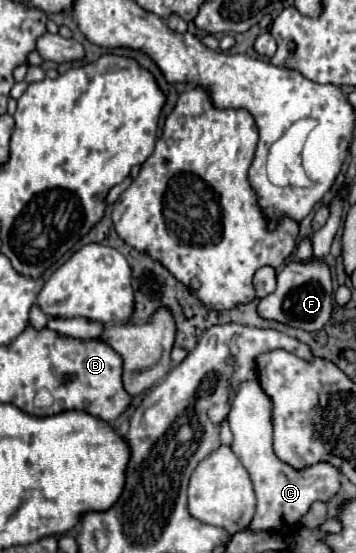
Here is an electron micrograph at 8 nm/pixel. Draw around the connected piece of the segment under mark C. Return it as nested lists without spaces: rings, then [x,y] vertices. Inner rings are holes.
[[[256,380],[240,382],[230,406],[228,422],[234,434],[232,452],[248,470],[256,492],[256,514],[248,526],[250,532],[282,532],[290,534],[300,518],[316,500],[328,502],[340,490],[340,472],[330,464],[316,464],[306,470],[294,470],[280,462],[272,450],[272,402]]]

